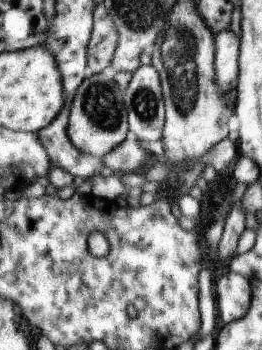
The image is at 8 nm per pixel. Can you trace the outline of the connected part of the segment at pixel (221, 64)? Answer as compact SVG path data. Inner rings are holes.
M229 29L217 33L217 55L215 67L217 69L217 85L223 93L229 93L231 87L238 86L240 38Z

